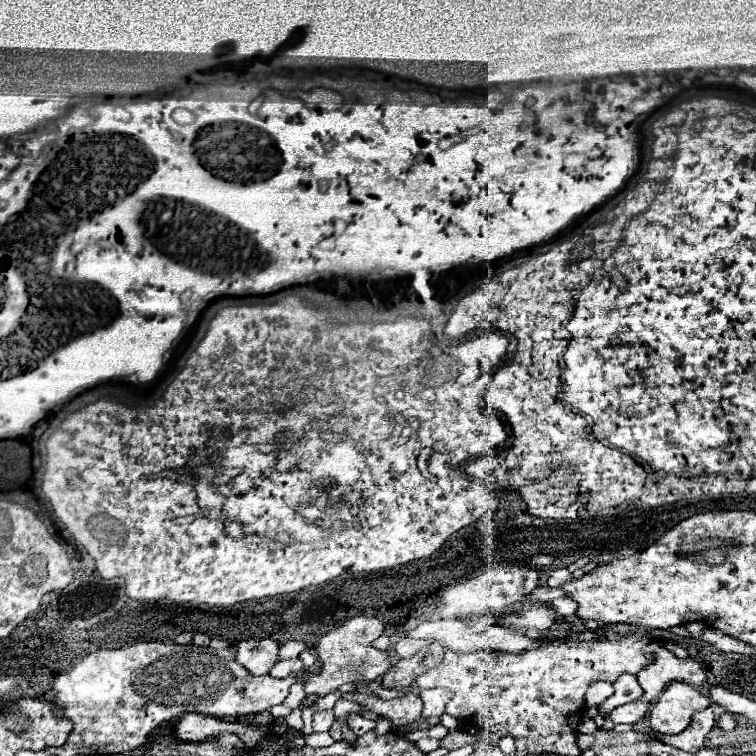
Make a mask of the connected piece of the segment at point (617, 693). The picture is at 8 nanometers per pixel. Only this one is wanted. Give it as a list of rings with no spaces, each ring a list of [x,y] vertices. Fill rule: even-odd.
[[[620,675],[620,679],[616,679],[612,685],[614,685],[614,695],[608,697],[602,705],[598,705],[600,715],[608,715],[614,707],[636,701],[644,693],[634,675]]]

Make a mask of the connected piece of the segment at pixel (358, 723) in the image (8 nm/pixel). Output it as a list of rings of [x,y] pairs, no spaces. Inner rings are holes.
[[[351,714],[348,718],[348,726],[357,736],[362,736],[374,729],[375,722],[358,714]]]

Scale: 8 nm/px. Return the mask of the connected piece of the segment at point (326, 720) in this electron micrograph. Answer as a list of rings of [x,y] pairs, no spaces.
[[[318,711],[314,713],[314,719],[312,719],[312,725],[314,725],[314,731],[320,733],[320,731],[328,731],[334,723],[334,711]]]

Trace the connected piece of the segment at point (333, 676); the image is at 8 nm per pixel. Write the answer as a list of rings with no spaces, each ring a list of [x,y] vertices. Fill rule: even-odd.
[[[356,615],[356,617],[348,619],[346,623],[342,623],[340,627],[322,635],[318,645],[314,647],[314,653],[318,655],[320,667],[316,673],[312,673],[304,679],[306,695],[324,697],[324,695],[336,691],[344,681],[368,683],[368,681],[374,681],[380,675],[384,675],[390,667],[390,653],[372,647],[372,641],[376,641],[382,633],[384,633],[382,621],[378,621],[376,617]]]

